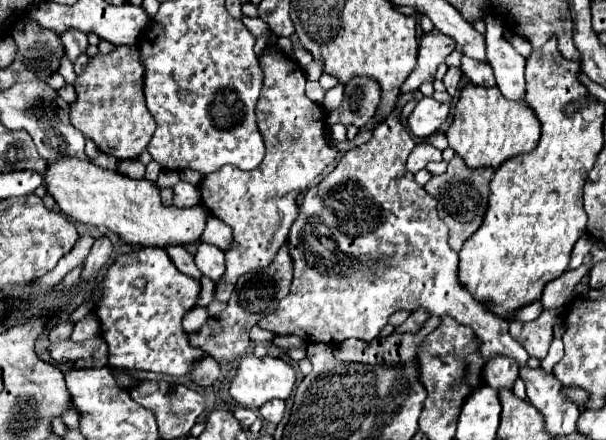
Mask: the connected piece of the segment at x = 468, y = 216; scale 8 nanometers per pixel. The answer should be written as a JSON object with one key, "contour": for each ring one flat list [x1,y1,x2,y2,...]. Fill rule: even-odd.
{"contour":[[453,157,447,171,443,175,435,175,429,179,425,189,437,197,439,217,449,225,449,245,453,251,459,251,463,243,477,231,483,223,487,211,487,197,489,197,489,181,495,169,465,169,461,165,461,157]]}

